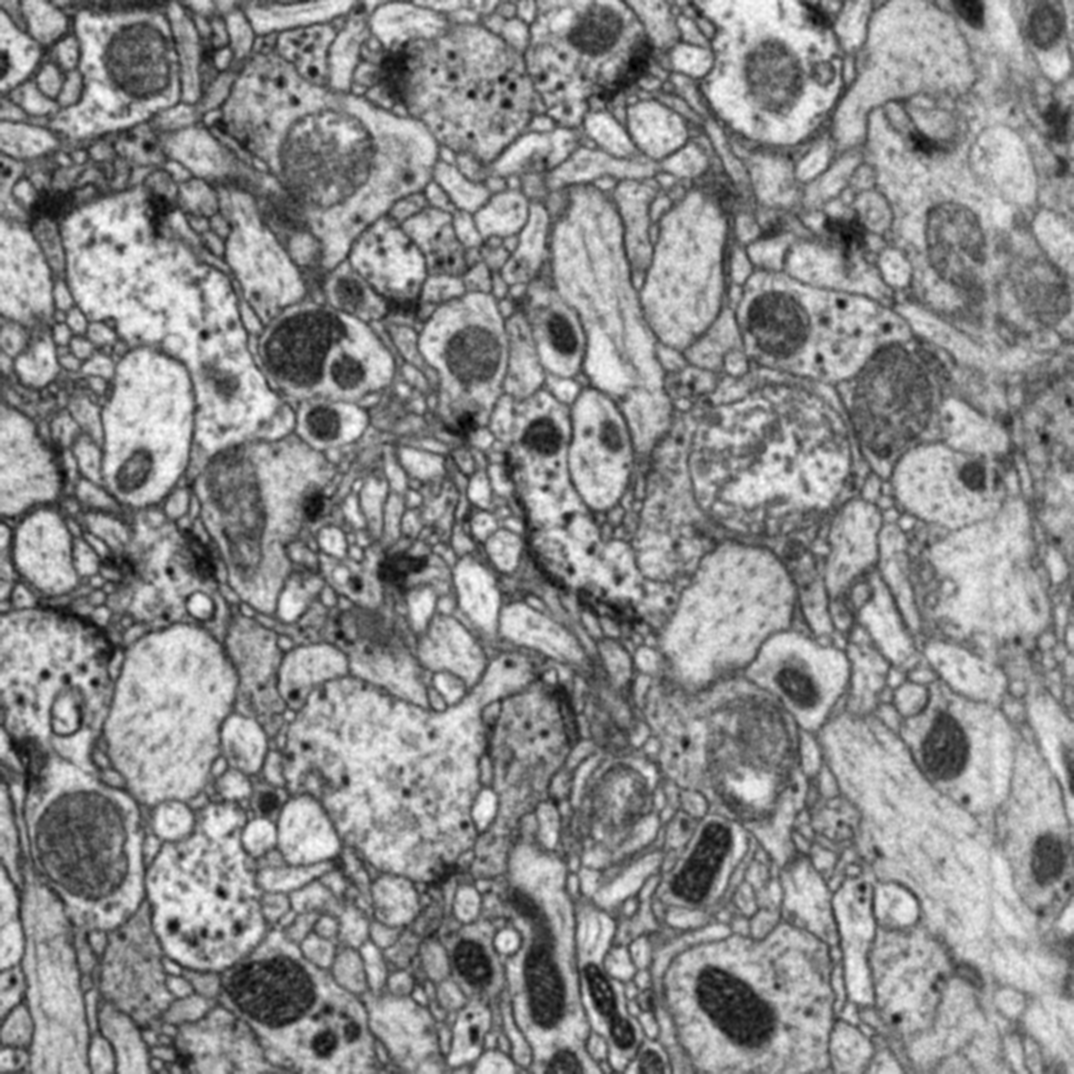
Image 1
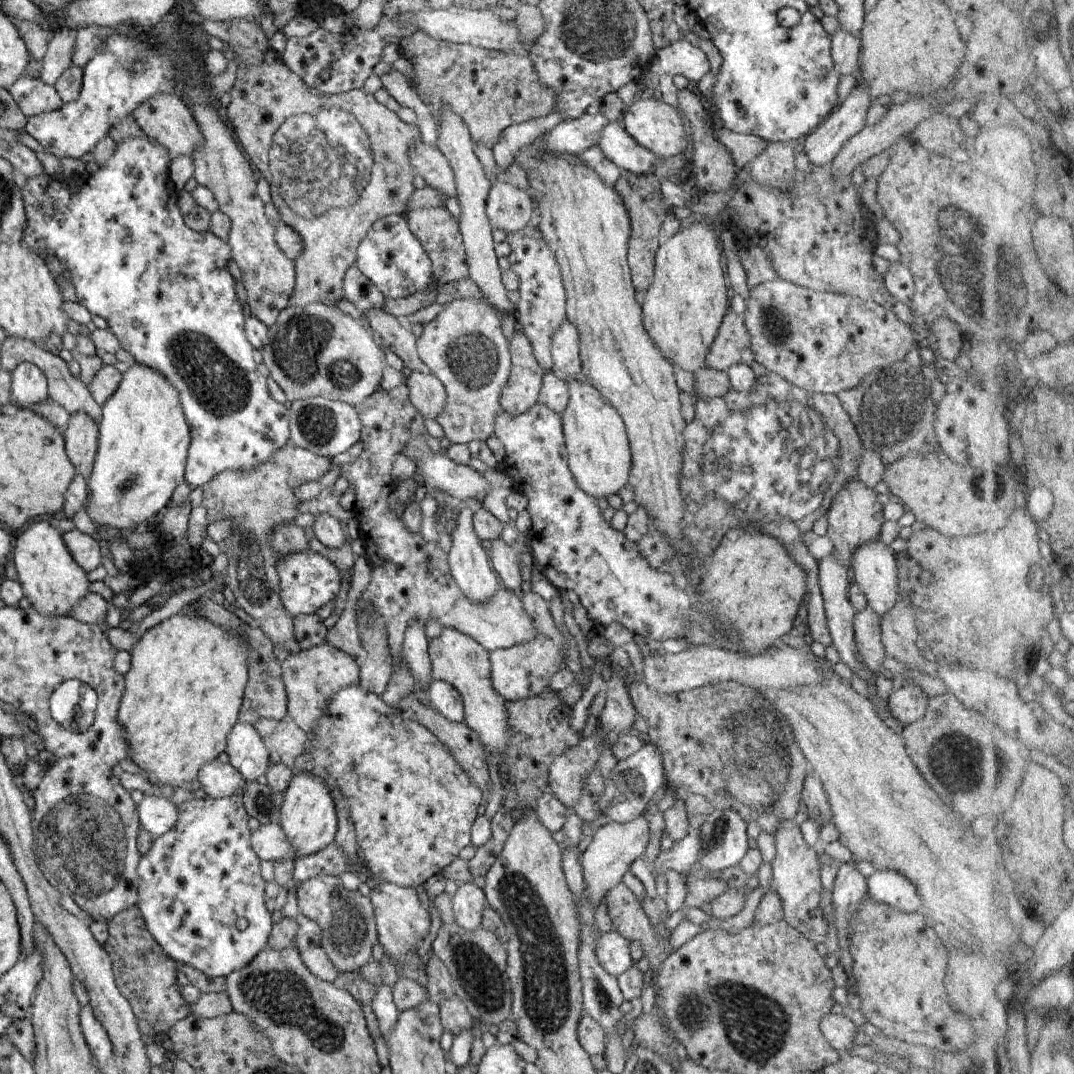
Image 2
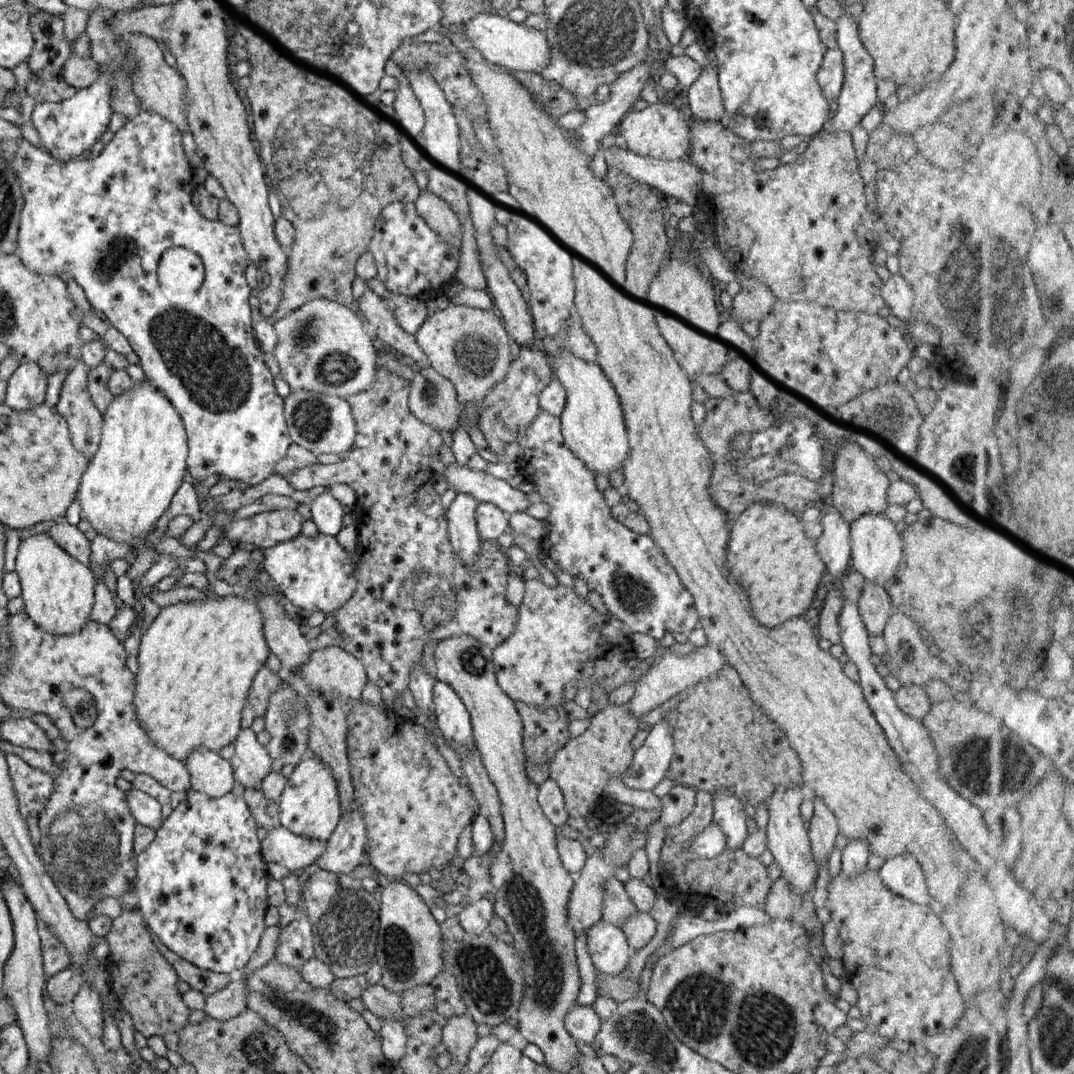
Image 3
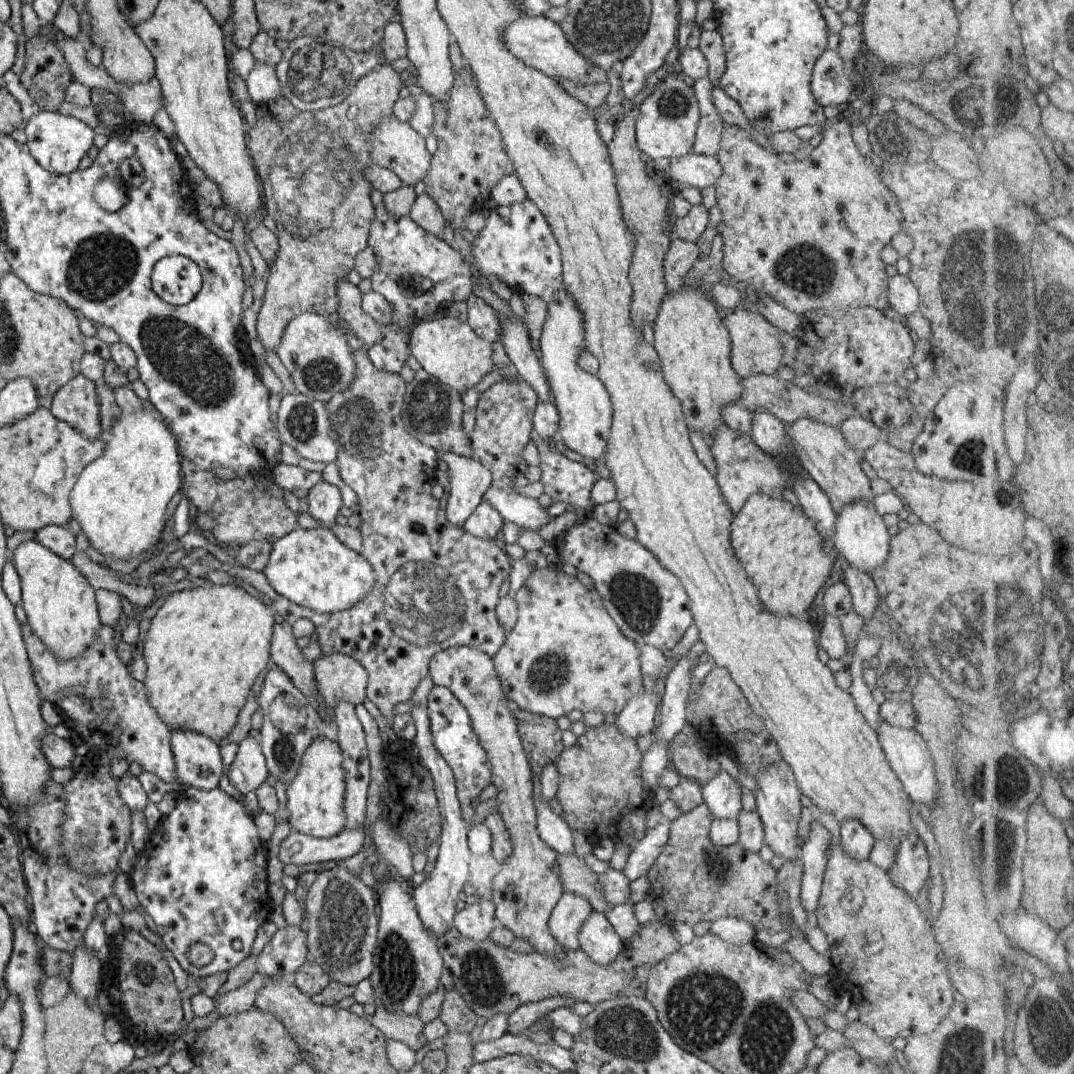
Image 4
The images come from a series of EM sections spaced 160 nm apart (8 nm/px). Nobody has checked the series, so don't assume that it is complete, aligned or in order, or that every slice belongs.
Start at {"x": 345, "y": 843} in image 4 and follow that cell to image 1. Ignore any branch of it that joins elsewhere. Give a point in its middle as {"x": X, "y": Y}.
{"x": 259, "y": 837}

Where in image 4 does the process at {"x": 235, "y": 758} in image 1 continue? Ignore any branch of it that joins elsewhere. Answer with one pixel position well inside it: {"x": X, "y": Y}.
{"x": 250, "y": 770}

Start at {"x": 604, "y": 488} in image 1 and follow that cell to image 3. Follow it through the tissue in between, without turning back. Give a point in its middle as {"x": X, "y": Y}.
{"x": 592, "y": 423}

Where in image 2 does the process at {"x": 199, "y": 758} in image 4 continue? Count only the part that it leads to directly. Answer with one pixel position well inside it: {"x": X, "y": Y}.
{"x": 218, "y": 780}

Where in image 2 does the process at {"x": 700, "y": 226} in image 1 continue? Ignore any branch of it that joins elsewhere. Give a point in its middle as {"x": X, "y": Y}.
{"x": 688, "y": 300}

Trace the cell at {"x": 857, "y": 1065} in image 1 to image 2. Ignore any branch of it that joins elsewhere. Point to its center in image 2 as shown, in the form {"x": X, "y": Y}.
{"x": 839, "y": 1031}

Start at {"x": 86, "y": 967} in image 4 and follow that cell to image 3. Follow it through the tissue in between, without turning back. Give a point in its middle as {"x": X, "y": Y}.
{"x": 87, "y": 1004}

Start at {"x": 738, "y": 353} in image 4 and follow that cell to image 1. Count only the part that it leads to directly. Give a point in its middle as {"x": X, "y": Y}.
{"x": 709, "y": 352}

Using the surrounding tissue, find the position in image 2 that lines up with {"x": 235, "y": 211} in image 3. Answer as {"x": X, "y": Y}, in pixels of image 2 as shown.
{"x": 229, "y": 220}

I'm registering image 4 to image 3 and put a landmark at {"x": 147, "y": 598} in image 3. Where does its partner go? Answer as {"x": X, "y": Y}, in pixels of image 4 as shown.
{"x": 146, "y": 600}

